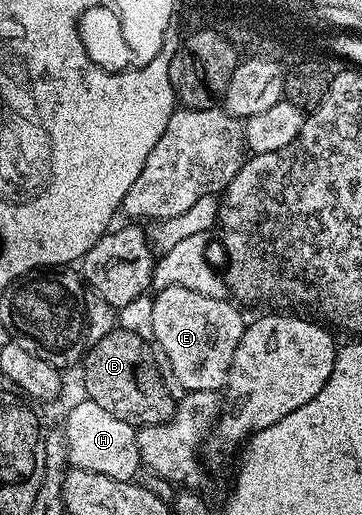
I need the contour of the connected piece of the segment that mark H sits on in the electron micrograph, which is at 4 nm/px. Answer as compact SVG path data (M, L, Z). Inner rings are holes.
M82 398L69 411L65 419L63 434L67 445L67 460L70 468L78 467L91 473L103 473L103 477L115 477L115 481L133 481L143 464L137 444L138 428L127 421L119 421L114 414L107 413L102 406L89 398Z

